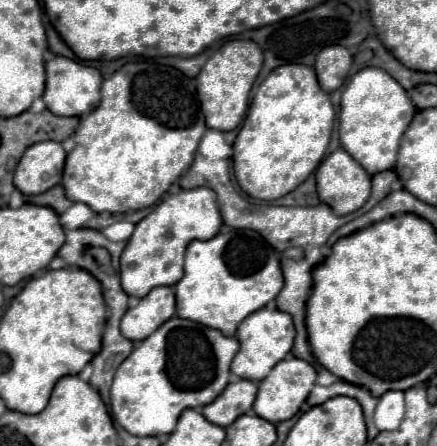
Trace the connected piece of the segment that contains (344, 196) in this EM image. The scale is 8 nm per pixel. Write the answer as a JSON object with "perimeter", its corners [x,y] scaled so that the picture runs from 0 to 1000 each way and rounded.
{"perimeter":[[[785,332],[757,341],[721,395],[730,444],[776,484],[822,471],[849,435],[849,395]]]}

